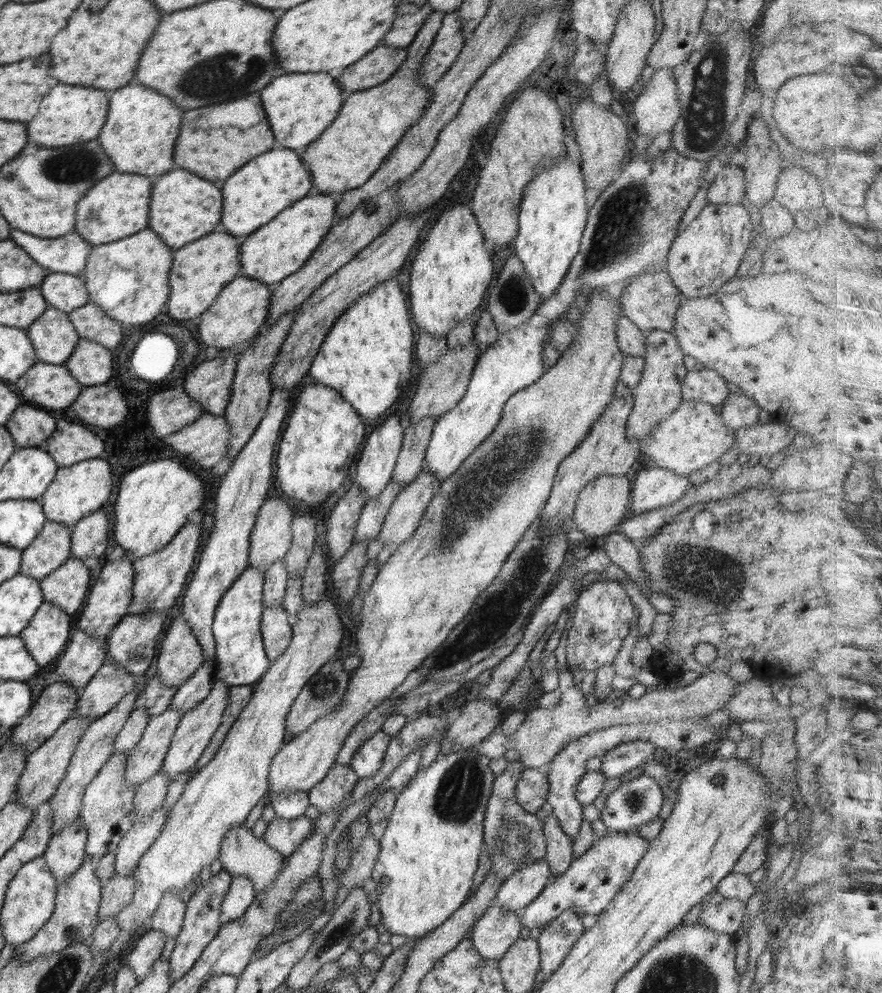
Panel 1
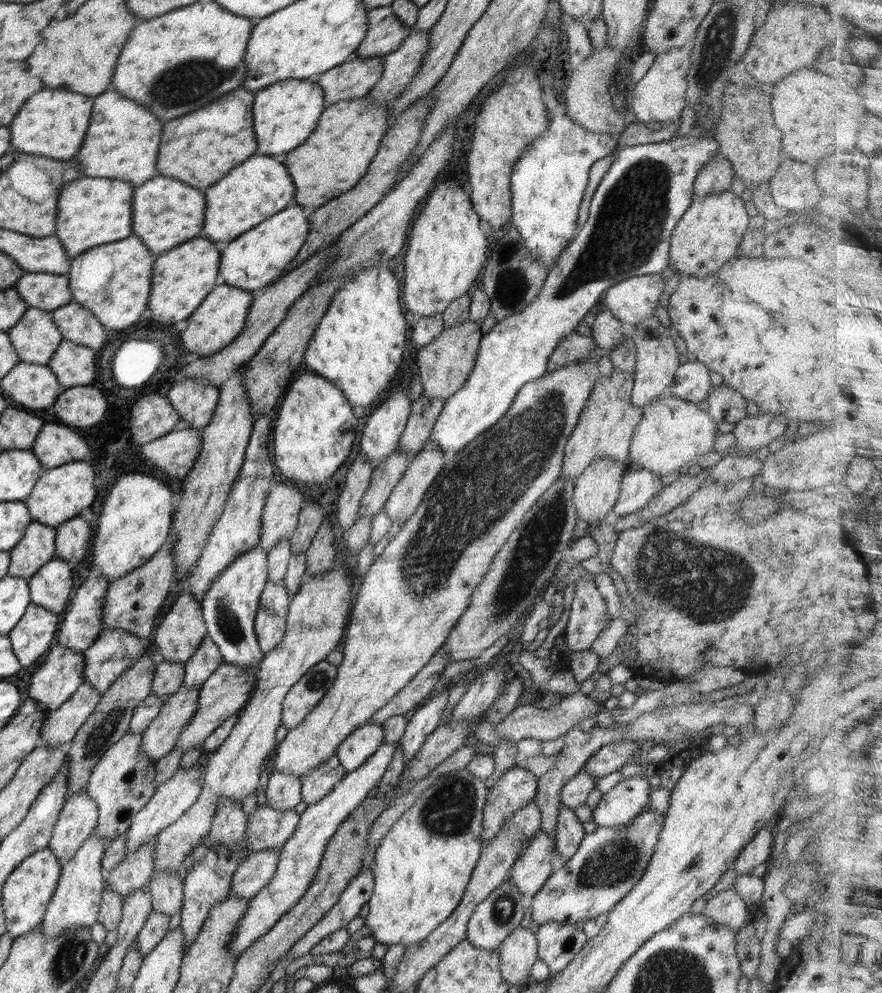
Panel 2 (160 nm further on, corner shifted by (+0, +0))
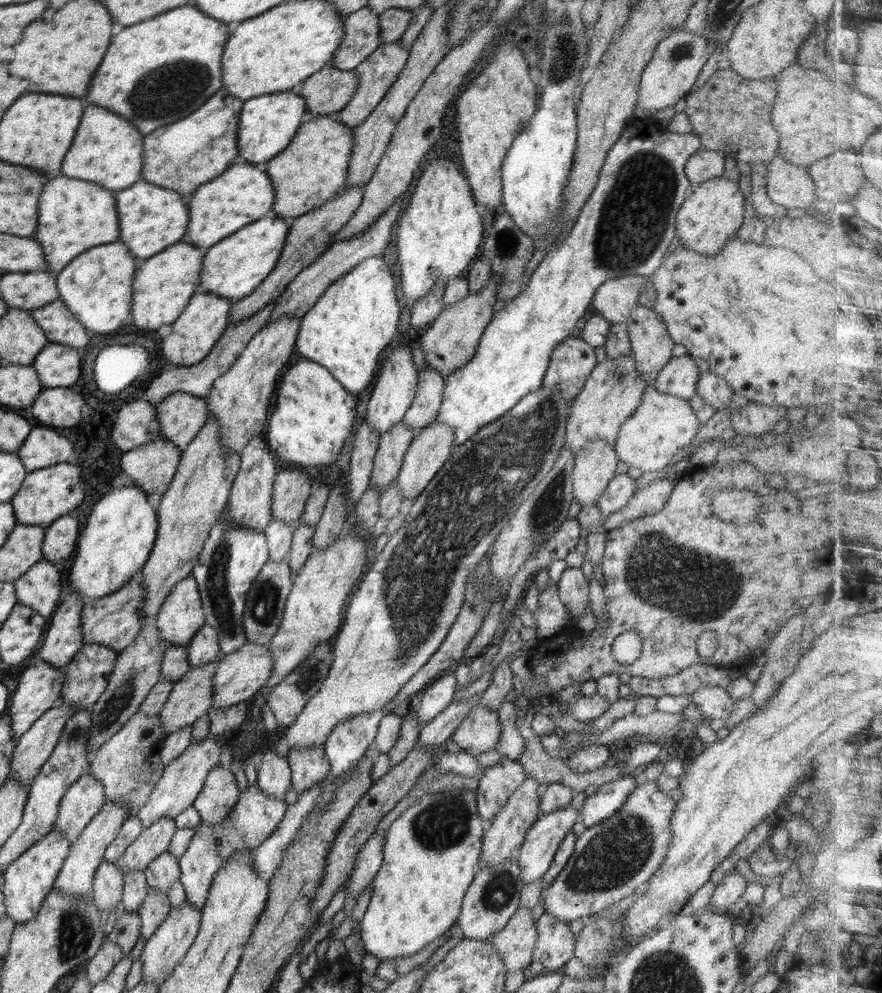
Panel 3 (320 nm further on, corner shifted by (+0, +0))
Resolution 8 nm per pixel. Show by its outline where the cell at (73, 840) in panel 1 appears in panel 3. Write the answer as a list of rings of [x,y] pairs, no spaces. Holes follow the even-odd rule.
[[[86,771],[61,798],[54,829],[74,844],[106,800],[103,784]]]

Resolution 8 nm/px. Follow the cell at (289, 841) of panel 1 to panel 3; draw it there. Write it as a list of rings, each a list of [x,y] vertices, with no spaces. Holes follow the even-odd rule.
[[[248,785],[239,794],[226,820],[215,825],[202,822],[194,827],[194,836],[191,837],[187,850],[178,860],[181,868],[180,882],[186,892],[186,901],[201,912],[208,900],[210,886],[212,886],[216,872],[222,868],[231,854],[260,846],[270,836],[270,833],[274,832],[276,825],[284,819],[287,806],[285,799],[274,798],[274,795],[267,795],[260,787]]]

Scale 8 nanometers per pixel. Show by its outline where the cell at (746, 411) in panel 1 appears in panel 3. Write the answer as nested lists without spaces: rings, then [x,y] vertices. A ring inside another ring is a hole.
[[[709,370],[699,374],[697,387],[695,389],[696,393],[707,404],[710,404],[716,409],[716,412],[718,410],[731,409],[730,403],[734,395],[733,390],[726,380],[720,378],[712,371]]]

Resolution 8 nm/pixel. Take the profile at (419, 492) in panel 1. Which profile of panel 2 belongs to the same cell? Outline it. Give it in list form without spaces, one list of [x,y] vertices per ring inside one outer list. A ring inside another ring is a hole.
[[[430,442],[410,460],[404,477],[394,486],[384,510],[393,522],[405,523],[422,502],[424,493],[439,477],[444,465],[444,453]]]

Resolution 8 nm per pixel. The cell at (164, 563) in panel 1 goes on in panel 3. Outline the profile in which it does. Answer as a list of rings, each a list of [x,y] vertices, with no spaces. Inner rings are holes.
[[[136,573],[122,588],[102,598],[84,601],[81,614],[81,629],[85,644],[101,644],[110,650],[121,651],[130,646],[144,627],[141,606],[145,599],[145,586],[141,584],[142,577]]]

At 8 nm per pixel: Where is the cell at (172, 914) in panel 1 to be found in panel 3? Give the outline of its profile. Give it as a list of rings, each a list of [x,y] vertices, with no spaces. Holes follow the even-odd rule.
[[[166,850],[146,866],[143,874],[148,888],[160,889],[162,894],[168,894],[171,886],[180,881],[181,868],[174,855]]]

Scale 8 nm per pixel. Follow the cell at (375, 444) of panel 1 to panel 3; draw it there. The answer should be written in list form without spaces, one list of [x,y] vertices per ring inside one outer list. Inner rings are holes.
[[[397,345],[390,350],[390,354],[380,363],[378,375],[374,380],[376,385],[372,390],[370,400],[368,400],[365,419],[372,426],[372,430],[378,432],[378,436],[382,436],[384,432],[392,430],[396,424],[402,422],[416,397],[418,379],[416,365],[412,360],[412,348],[413,346]]]

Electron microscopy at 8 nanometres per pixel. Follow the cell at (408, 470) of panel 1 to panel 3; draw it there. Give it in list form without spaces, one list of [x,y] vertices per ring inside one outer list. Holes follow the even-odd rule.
[[[428,366],[417,372],[417,379],[416,397],[402,420],[402,424],[414,432],[438,421],[445,387],[443,376]]]

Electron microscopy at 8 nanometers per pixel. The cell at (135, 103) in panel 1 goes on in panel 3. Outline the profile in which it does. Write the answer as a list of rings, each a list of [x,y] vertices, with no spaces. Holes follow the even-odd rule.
[[[86,104],[76,134],[61,164],[61,174],[68,178],[95,182],[112,192],[122,191],[142,176],[143,134],[125,118],[107,108]]]

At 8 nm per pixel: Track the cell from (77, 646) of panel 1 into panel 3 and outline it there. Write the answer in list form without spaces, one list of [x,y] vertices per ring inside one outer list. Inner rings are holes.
[[[45,660],[24,670],[15,695],[9,700],[10,708],[6,710],[11,718],[14,740],[17,741],[49,708],[57,705],[61,698],[64,680],[66,680],[65,669],[56,668]]]

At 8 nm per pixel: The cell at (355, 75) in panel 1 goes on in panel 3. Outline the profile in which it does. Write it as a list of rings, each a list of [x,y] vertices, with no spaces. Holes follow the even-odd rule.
[[[329,63],[311,74],[295,89],[306,101],[308,112],[302,119],[308,122],[322,114],[336,114],[354,96],[359,80],[353,70],[340,70]]]

